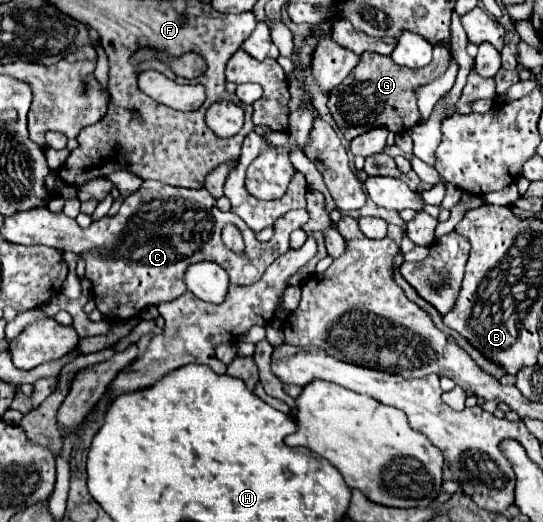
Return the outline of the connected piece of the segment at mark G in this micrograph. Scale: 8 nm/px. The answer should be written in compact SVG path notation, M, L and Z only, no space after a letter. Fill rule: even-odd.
M434 45L434 59L430 65L422 69L400 67L390 57L378 53L362 53L360 63L356 65L356 69L352 69L354 75L350 75L328 95L328 109L338 129L348 141L376 127L386 127L392 133L406 133L420 121L420 111L416 107L414 97L416 85L424 85L438 79L446 71L448 63L450 63L450 51L442 45Z

